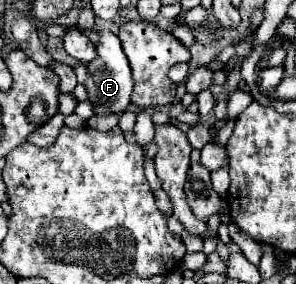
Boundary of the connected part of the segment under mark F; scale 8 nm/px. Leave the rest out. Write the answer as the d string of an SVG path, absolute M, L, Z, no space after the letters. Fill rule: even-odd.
M98 31L100 41L96 43L96 59L86 63L88 67L88 79L84 83L88 91L88 101L94 105L96 115L122 115L126 107L130 105L130 93L134 87L130 63L122 51L120 39L110 31Z

